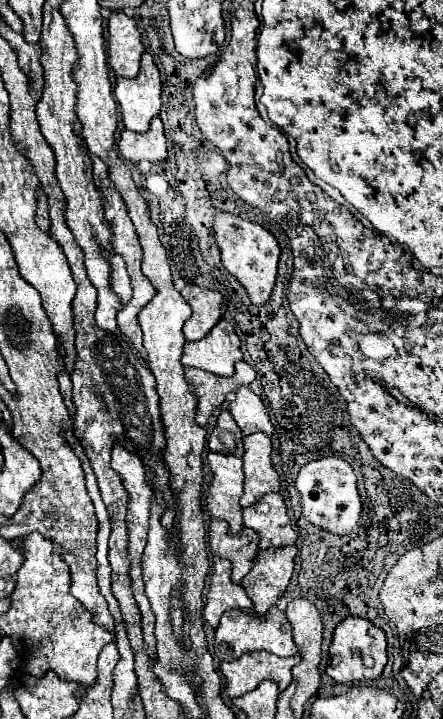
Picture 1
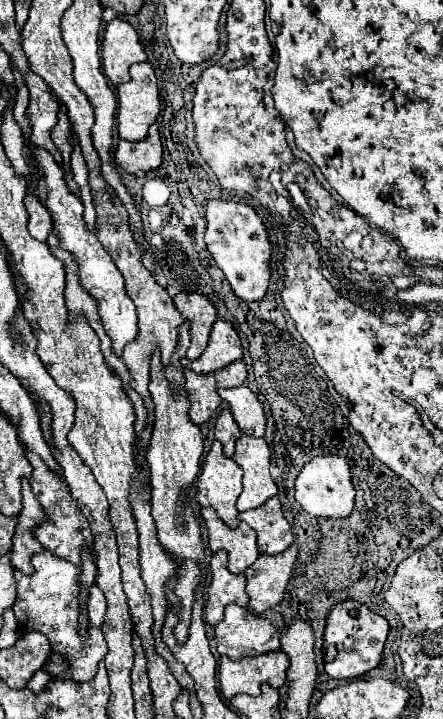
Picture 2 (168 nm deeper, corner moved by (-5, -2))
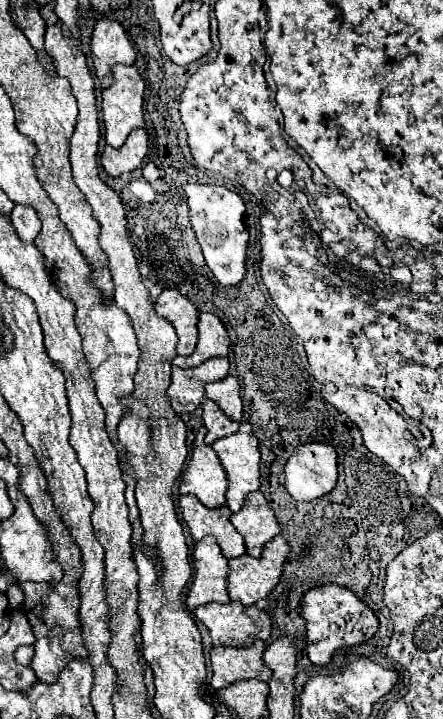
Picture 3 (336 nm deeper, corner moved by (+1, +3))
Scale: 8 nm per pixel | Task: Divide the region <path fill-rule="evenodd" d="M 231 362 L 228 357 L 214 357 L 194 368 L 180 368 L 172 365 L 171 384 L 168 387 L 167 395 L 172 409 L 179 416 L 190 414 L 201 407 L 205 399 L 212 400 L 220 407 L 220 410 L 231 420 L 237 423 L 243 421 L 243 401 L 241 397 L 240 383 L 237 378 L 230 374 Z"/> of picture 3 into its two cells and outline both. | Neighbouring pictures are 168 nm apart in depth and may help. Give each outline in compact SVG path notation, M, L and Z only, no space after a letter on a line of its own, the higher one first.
M228 357L210 358L194 368L183 369L172 365L167 395L176 414L190 414L201 407L205 401L205 384L229 375L230 366Z
M233 374L205 384L205 399L216 403L231 420L237 423L243 421L240 383Z

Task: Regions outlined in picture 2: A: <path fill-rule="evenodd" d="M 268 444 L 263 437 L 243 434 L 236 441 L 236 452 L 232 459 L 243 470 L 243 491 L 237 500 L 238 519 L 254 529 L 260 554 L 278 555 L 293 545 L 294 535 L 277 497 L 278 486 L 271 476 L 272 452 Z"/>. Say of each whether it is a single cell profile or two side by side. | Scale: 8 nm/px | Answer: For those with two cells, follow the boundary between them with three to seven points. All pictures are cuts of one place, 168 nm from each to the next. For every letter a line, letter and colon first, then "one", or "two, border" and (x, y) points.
A: two, border (276, 496), (271, 496), (262, 504), (239, 512)

